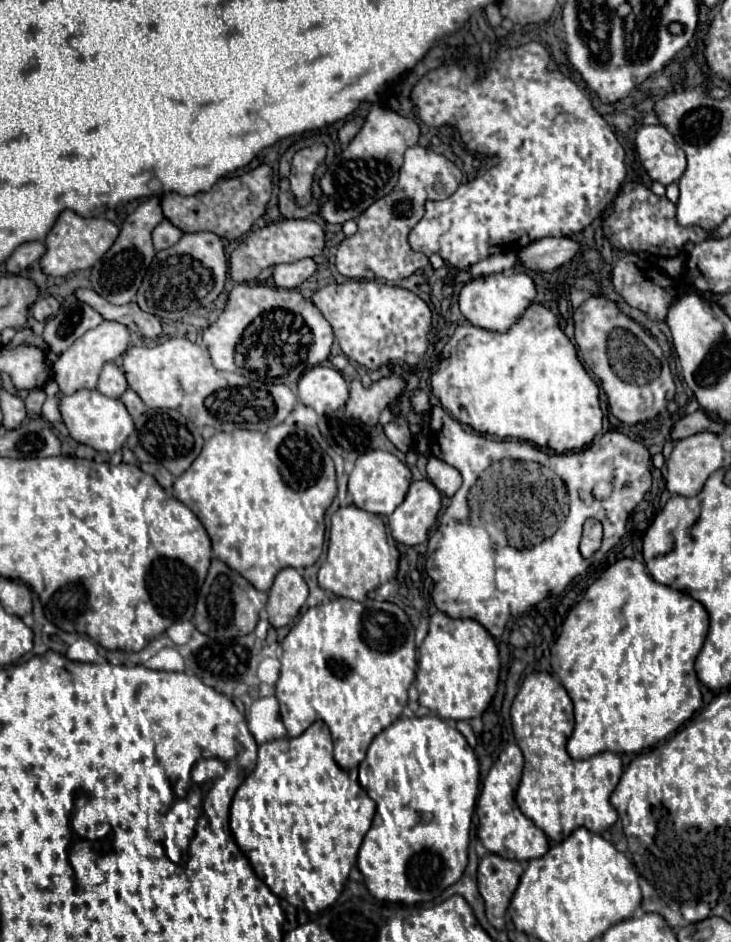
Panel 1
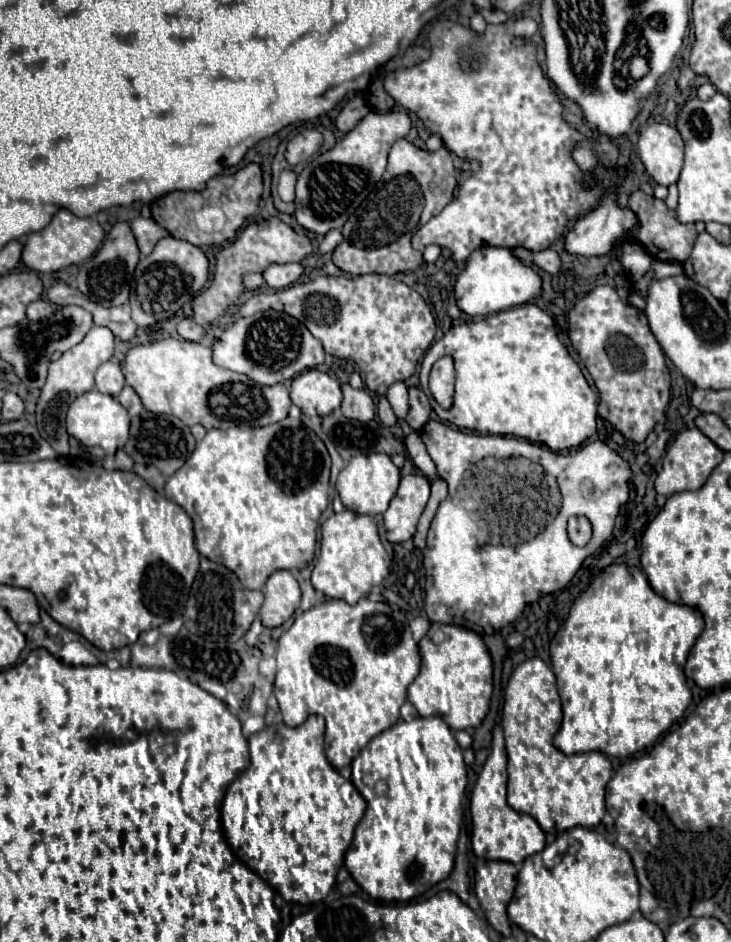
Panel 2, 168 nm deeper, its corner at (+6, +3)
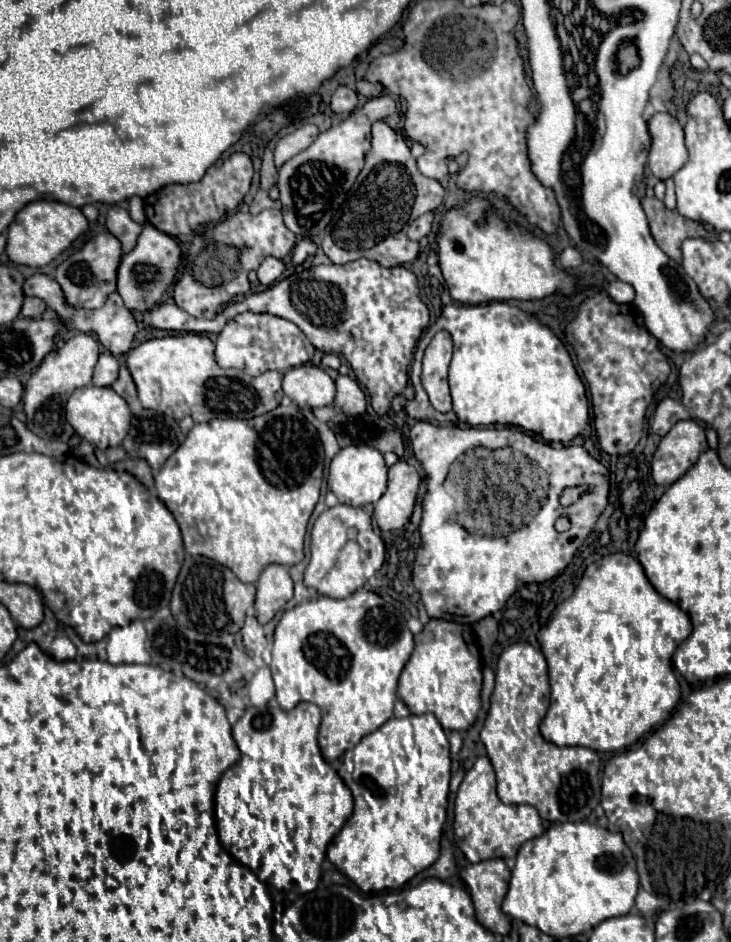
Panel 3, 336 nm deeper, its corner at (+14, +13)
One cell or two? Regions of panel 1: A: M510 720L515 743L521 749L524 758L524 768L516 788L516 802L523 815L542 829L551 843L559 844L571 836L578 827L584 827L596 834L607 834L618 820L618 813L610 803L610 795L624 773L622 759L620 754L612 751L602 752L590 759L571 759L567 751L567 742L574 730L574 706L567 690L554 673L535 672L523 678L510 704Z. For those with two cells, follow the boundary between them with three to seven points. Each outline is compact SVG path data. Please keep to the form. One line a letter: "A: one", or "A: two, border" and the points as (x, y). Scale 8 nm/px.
A: one

